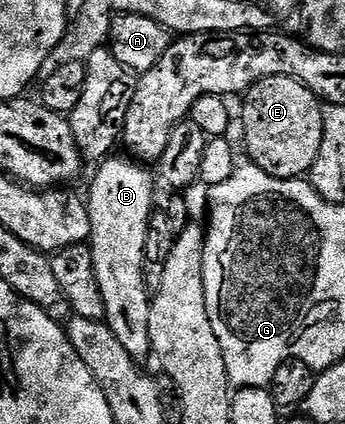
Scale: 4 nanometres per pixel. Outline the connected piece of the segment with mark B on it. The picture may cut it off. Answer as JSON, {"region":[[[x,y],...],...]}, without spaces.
{"region":[[[109,156],[99,163],[97,170],[100,171],[92,182],[92,191],[86,194],[92,229],[90,245],[98,288],[102,288],[102,300],[106,300],[104,318],[108,327],[132,358],[144,360],[152,354],[152,298],[144,282],[144,249],[148,243],[148,222],[154,213],[152,174],[147,165],[131,157],[116,157]]]}

